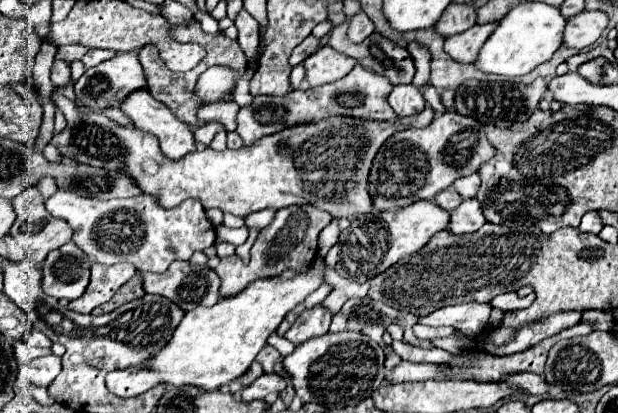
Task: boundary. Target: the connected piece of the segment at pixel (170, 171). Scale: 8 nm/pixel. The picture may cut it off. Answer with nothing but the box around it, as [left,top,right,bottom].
[50,105,432,219]

